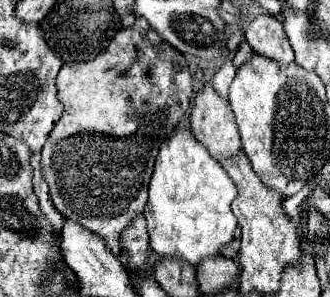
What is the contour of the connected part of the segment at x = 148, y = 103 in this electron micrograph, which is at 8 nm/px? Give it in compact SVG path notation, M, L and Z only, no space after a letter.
M137 17L133 27L121 29L101 55L89 63L67 63L57 75L57 99L63 105L63 115L41 151L41 173L49 185L55 209L101 237L113 255L121 253L121 229L145 209L157 151L179 125L191 95L193 83L185 57L163 41L143 17Z

